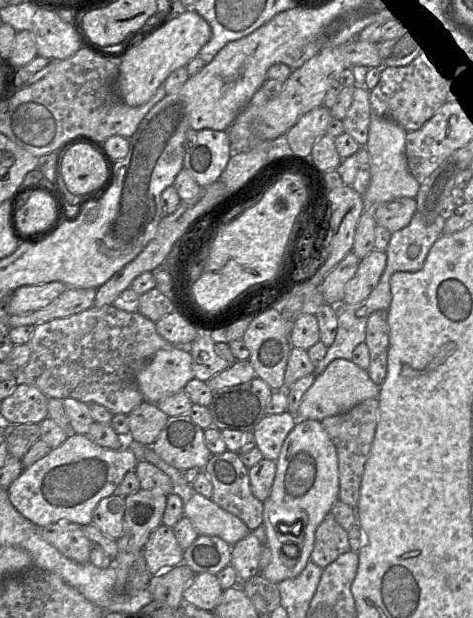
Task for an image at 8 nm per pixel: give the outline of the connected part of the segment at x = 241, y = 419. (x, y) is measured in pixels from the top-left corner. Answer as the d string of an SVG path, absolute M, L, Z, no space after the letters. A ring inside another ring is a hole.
M254 377L248 382L213 391L208 409L211 413L213 425L218 430L230 429L250 432L265 416L265 407L274 391L262 379Z

